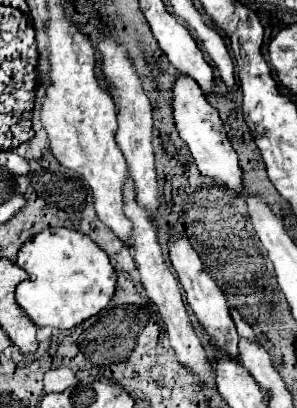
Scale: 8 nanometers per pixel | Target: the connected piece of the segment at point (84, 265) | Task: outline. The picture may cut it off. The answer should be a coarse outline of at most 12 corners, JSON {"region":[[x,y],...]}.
{"region":[[86,234],[24,242],[16,302],[72,328],[110,302],[116,272]]}

